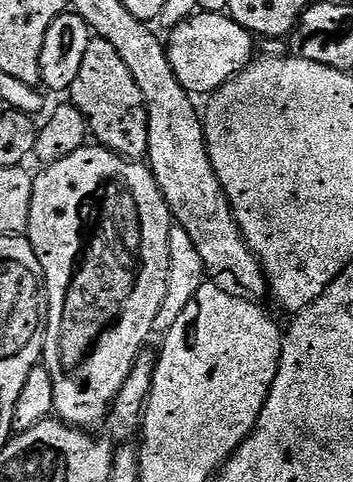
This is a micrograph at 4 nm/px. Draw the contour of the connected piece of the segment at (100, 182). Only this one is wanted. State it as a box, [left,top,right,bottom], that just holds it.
[27,144,175,428]

